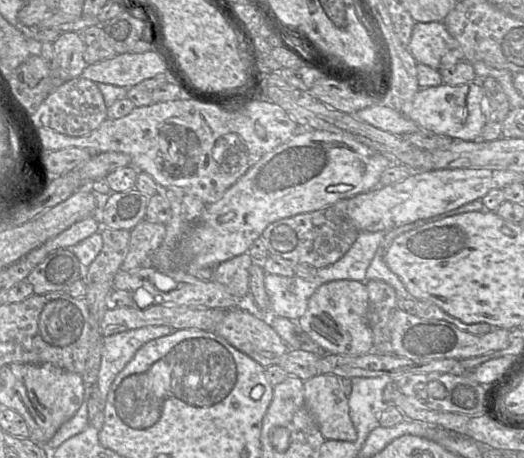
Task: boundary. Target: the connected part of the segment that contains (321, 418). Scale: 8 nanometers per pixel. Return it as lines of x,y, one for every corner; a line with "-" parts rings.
317,374
304,382
305,403
327,440
354,441
357,430
349,414
349,399
344,393
342,378
334,374

